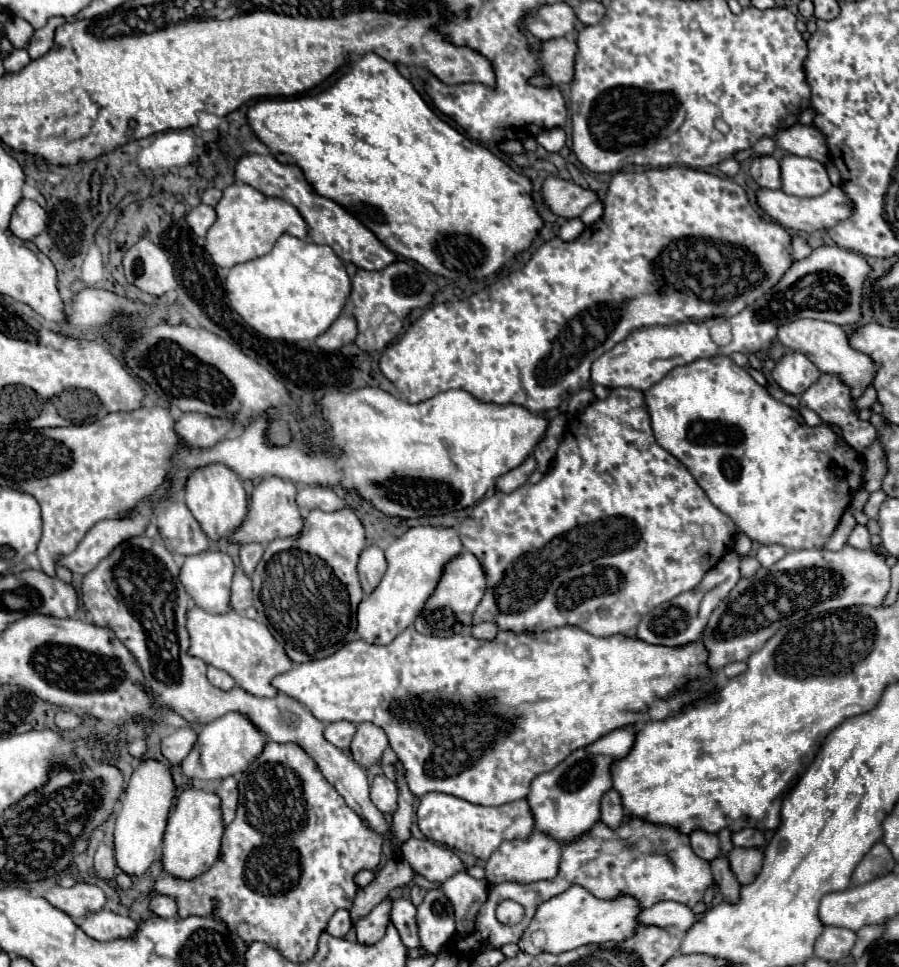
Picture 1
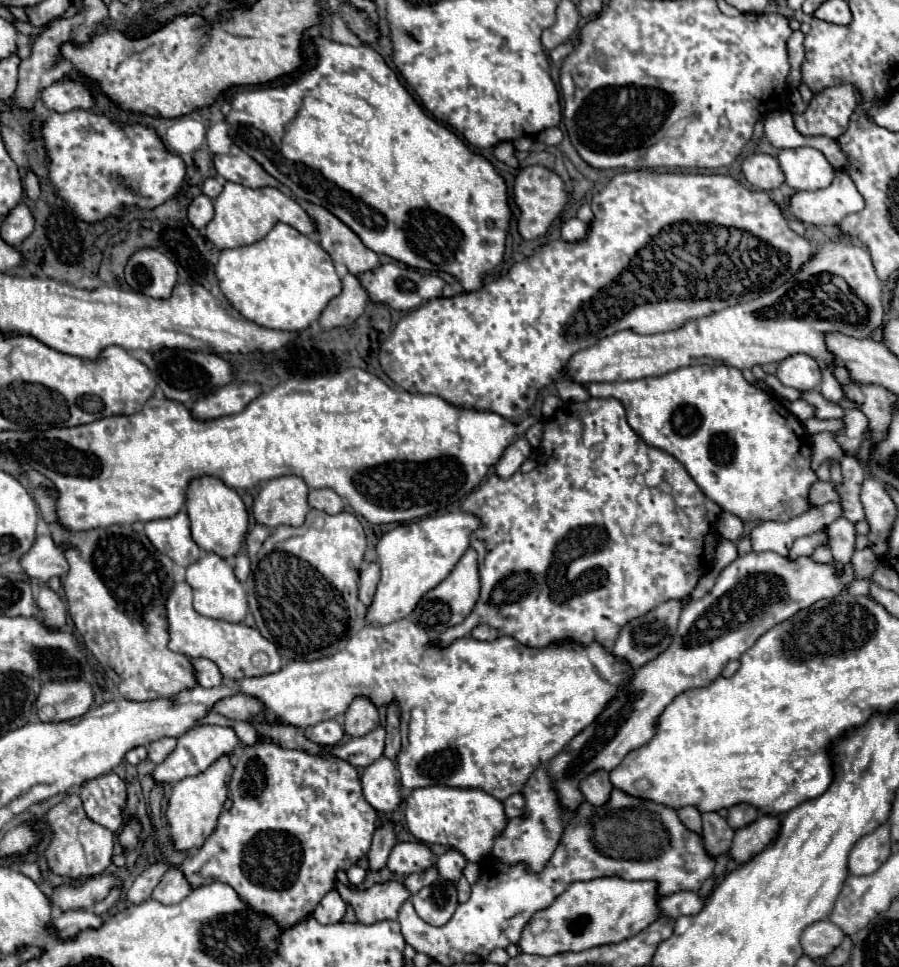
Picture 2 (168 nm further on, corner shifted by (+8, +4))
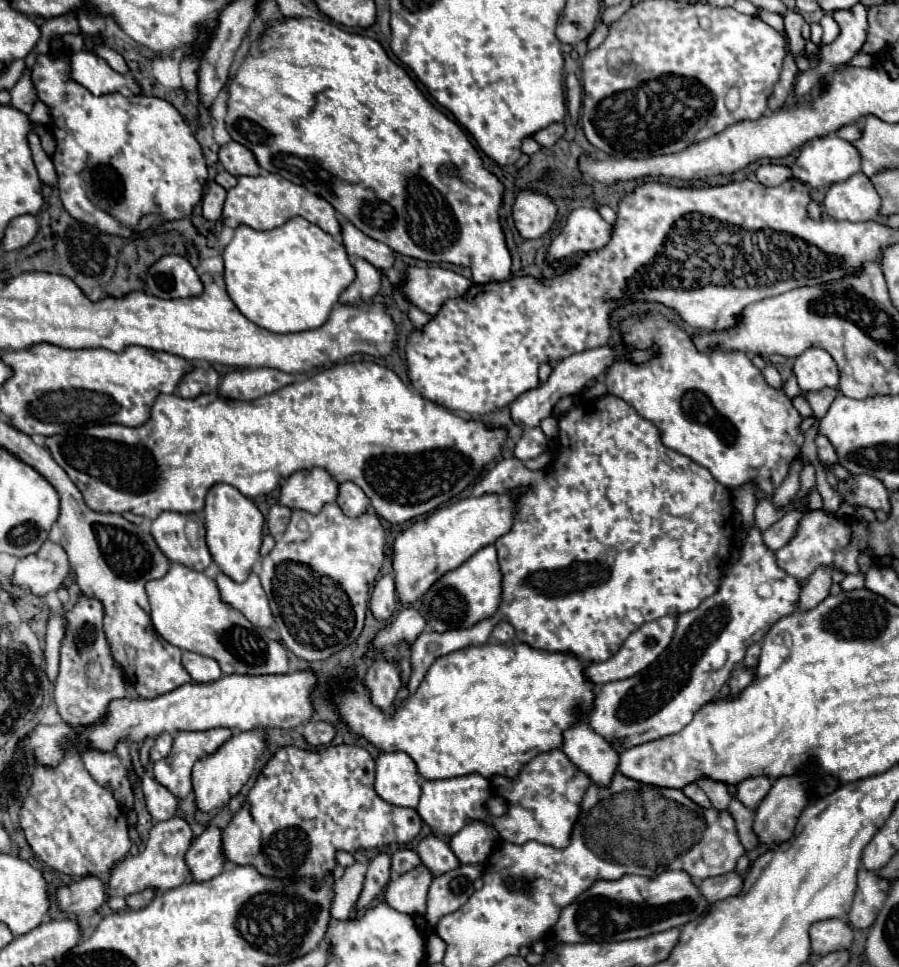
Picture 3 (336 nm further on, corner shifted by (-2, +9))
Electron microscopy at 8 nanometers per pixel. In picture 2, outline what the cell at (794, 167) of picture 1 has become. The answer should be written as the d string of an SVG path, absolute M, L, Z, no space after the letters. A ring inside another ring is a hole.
M814 148L780 150L778 164L786 176L786 184L794 190L820 190L830 186L834 178L834 168Z

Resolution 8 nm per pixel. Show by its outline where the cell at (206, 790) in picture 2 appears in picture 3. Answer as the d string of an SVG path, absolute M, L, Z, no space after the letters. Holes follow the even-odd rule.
M252 729L252 731L242 731L234 733L216 753L210 753L208 757L196 761L192 769L192 785L194 785L194 795L200 811L212 811L224 803L228 803L234 795L240 793L240 789L248 783L250 775L254 773L256 761L262 757L266 751L266 741L264 741L264 731Z

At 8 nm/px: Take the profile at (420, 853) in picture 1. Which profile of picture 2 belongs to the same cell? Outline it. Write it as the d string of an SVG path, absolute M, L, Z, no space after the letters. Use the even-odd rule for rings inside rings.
M398 842L388 858L388 868L394 874L414 874L414 872L422 872L428 870L430 866L434 866L436 856L434 852L422 844L422 842Z

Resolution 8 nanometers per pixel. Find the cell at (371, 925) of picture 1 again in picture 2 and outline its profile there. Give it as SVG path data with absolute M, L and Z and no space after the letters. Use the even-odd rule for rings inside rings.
M336 882L342 900L354 908L356 920L374 924L382 920L396 920L400 906L410 898L410 892L400 882L374 884L370 890L352 890Z

